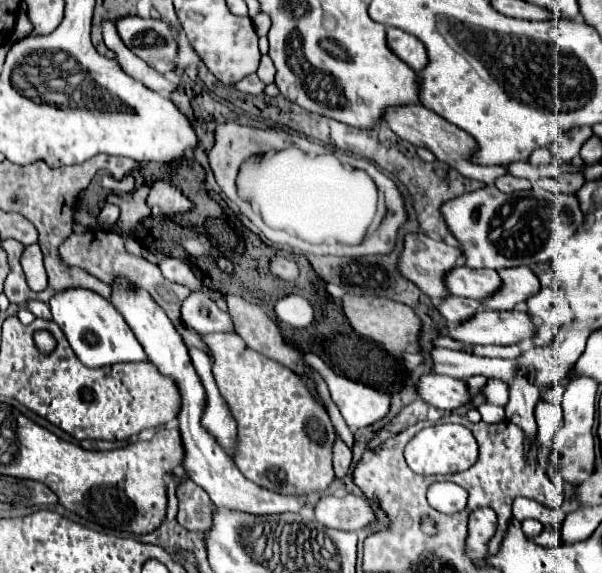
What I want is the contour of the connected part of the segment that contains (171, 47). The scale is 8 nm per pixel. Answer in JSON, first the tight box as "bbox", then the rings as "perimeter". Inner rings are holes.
{"bbox":[117,17,179,73],"perimeter":[[[125,17],[117,23],[117,31],[125,45],[159,73],[175,69],[179,43],[167,19]]]}

